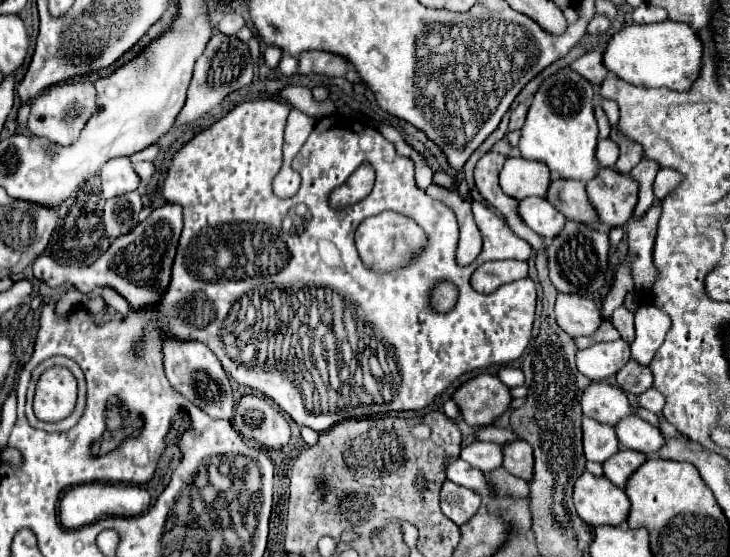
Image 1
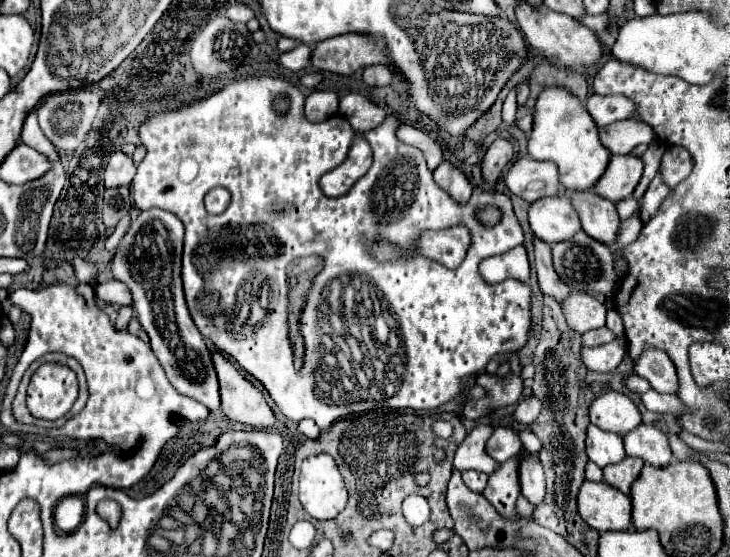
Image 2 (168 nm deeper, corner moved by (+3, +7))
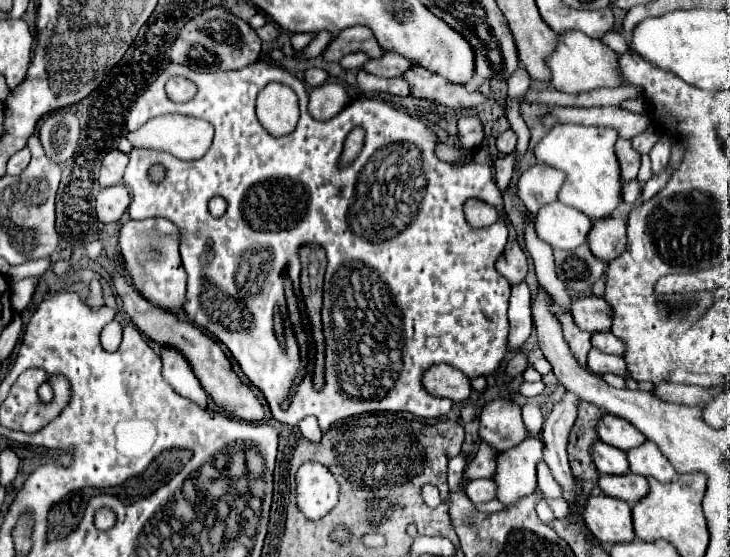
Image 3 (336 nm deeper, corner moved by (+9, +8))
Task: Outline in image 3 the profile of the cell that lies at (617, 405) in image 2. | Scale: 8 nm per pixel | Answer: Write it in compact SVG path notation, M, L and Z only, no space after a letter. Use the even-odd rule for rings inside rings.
M607 414L599 422L597 432L599 432L599 438L605 444L615 446L615 448L619 448L623 452L627 452L631 448L637 448L647 440L637 428L633 428L633 424L629 424L627 420L621 420L617 416L611 416L611 414Z

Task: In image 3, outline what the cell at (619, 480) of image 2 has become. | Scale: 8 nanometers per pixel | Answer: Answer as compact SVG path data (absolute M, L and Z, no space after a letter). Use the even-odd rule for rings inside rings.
M629 474L629 476L599 476L599 488L603 494L623 500L629 506L643 500L649 492L649 484L643 476Z

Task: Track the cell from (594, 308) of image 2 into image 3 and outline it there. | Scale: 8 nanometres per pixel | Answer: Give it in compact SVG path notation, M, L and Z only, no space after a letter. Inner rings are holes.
M585 294L571 306L575 324L585 332L609 332L611 330L611 306L603 296Z

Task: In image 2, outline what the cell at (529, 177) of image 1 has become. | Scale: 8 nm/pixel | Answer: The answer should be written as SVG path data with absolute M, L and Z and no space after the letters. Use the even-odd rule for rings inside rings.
M521 157L509 167L503 181L513 195L529 203L559 193L559 173L557 165L551 161Z

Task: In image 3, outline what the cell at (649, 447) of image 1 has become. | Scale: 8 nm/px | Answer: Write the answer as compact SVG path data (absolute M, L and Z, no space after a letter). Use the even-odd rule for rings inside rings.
M647 440L641 448L633 448L633 452L627 452L627 458L631 464L631 472L643 478L655 478L661 484L669 484L679 476L673 464L651 440Z

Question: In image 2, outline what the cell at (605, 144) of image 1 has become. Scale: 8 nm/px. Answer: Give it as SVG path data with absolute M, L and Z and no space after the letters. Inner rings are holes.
M627 119L599 129L599 139L609 149L611 155L627 155L635 145L653 143L655 133L651 131L649 125Z

